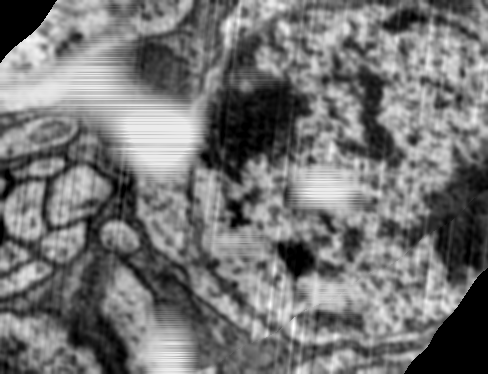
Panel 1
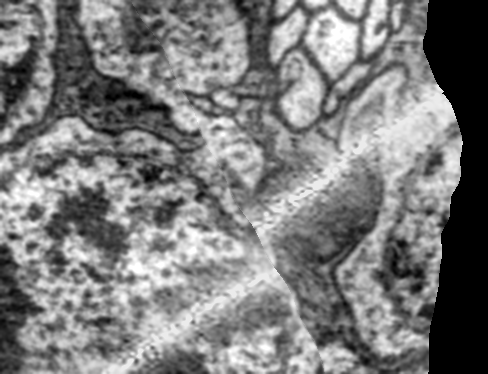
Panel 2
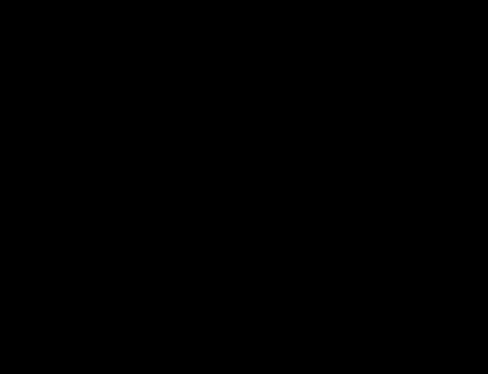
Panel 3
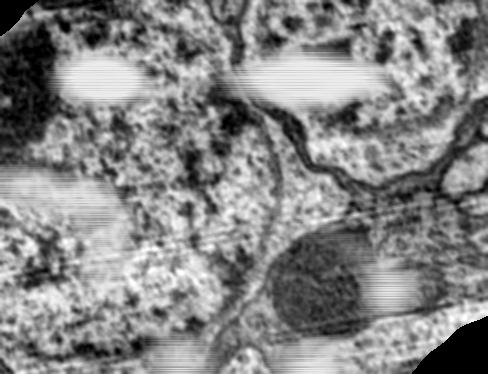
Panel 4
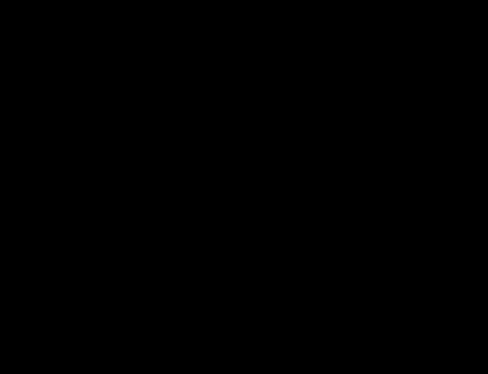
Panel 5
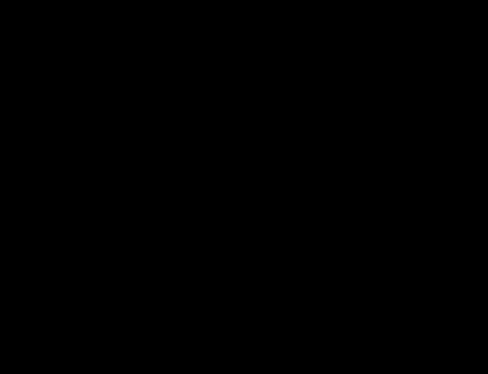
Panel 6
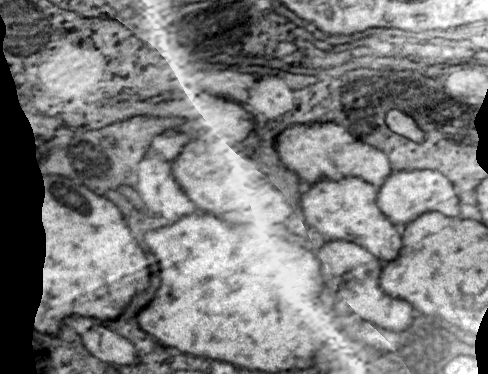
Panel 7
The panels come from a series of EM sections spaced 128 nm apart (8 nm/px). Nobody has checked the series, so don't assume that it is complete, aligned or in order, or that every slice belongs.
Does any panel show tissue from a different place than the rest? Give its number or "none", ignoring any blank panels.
7

